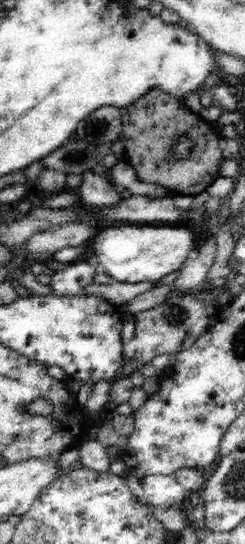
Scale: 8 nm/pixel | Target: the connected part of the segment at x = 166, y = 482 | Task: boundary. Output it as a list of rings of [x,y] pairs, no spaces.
[[[151,474],[143,478],[142,486],[147,502],[155,508],[179,507],[183,500],[189,498],[189,492],[183,489],[174,476]]]

